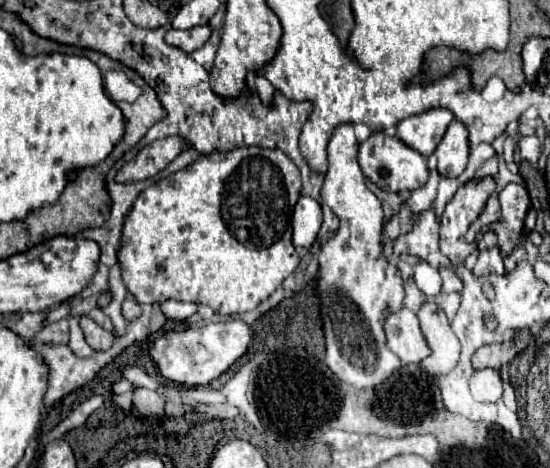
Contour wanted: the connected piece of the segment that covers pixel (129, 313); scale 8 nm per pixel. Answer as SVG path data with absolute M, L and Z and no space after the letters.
M128 298L128 300L124 300L124 304L122 304L122 314L124 314L124 318L126 318L128 322L132 322L132 320L136 320L136 318L142 314L142 306L140 306L134 298Z

